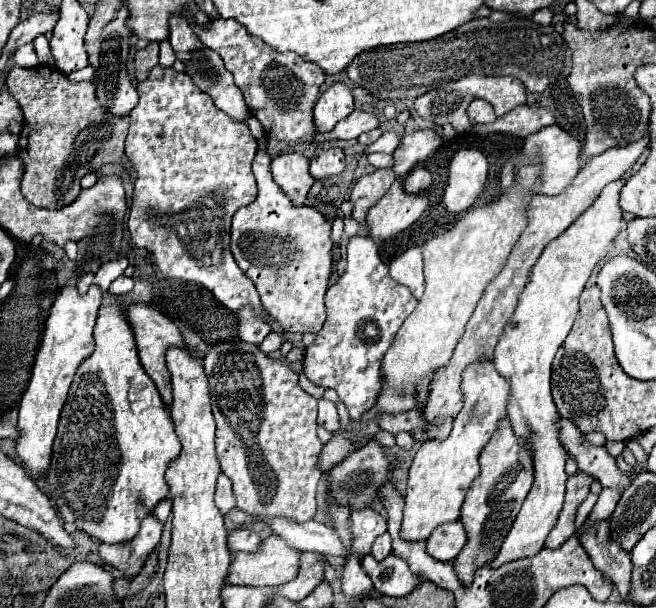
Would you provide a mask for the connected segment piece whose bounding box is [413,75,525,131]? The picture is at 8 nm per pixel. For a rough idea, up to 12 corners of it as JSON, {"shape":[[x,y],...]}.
{"shape":[[465,75],[415,99],[431,125],[471,129],[465,109],[485,98],[498,117],[525,103],[515,77]]}

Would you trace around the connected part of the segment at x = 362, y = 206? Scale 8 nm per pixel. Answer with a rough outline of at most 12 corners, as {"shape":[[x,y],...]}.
{"shape":[[391,169],[363,175],[351,189],[353,219],[365,229],[367,211],[385,195]]}

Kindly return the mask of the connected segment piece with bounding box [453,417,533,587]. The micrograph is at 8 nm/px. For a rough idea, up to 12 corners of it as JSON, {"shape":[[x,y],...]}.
{"shape":[[509,419],[461,507],[463,587],[497,557],[533,483]]}

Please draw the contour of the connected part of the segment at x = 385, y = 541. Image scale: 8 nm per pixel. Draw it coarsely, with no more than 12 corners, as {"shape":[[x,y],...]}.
{"shape":[[383,533],[375,539],[371,555],[383,561],[391,553],[391,537]]}

